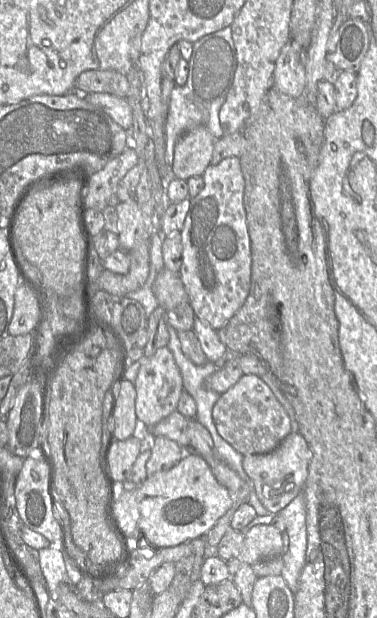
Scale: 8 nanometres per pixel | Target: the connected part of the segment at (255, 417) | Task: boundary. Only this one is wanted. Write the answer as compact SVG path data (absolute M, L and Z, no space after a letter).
M243 374L226 392L220 394L212 409L219 435L242 455L267 454L291 433L288 414L271 389L257 375Z

